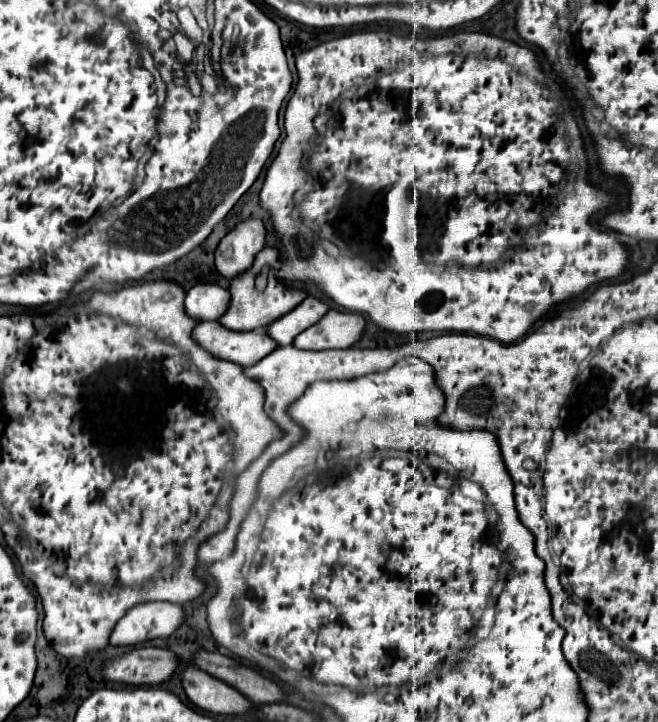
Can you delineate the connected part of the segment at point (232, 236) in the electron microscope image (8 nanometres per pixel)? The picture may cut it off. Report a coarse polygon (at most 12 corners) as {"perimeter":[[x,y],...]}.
{"perimeter":[[248,218],[216,248],[216,268],[234,278],[264,248],[262,218]]}

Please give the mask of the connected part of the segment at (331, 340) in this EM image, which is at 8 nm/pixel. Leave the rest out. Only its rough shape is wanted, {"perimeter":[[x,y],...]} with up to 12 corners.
{"perimeter":[[330,310],[298,334],[304,350],[350,348],[360,340],[362,314]]}

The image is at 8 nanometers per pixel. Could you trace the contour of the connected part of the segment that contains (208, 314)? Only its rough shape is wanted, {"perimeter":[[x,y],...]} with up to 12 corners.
{"perimeter":[[196,284],[186,294],[186,312],[198,320],[222,318],[230,292]]}

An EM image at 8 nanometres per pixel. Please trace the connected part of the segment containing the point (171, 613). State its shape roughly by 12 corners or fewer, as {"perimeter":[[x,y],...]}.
{"perimeter":[[138,604],[110,644],[168,638],[186,622],[180,604]]}

